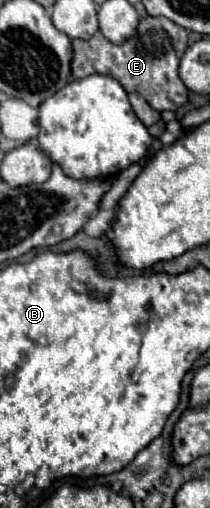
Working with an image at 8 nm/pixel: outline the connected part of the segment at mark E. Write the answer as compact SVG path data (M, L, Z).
M147 16L139 22L137 34L123 42L121 46L111 44L101 32L97 32L89 40L73 40L73 62L71 70L75 78L85 78L91 74L105 74L115 78L127 92L139 92L153 110L177 110L187 104L189 90L181 82L177 74L179 60L189 46L187 32L175 22L163 16Z

